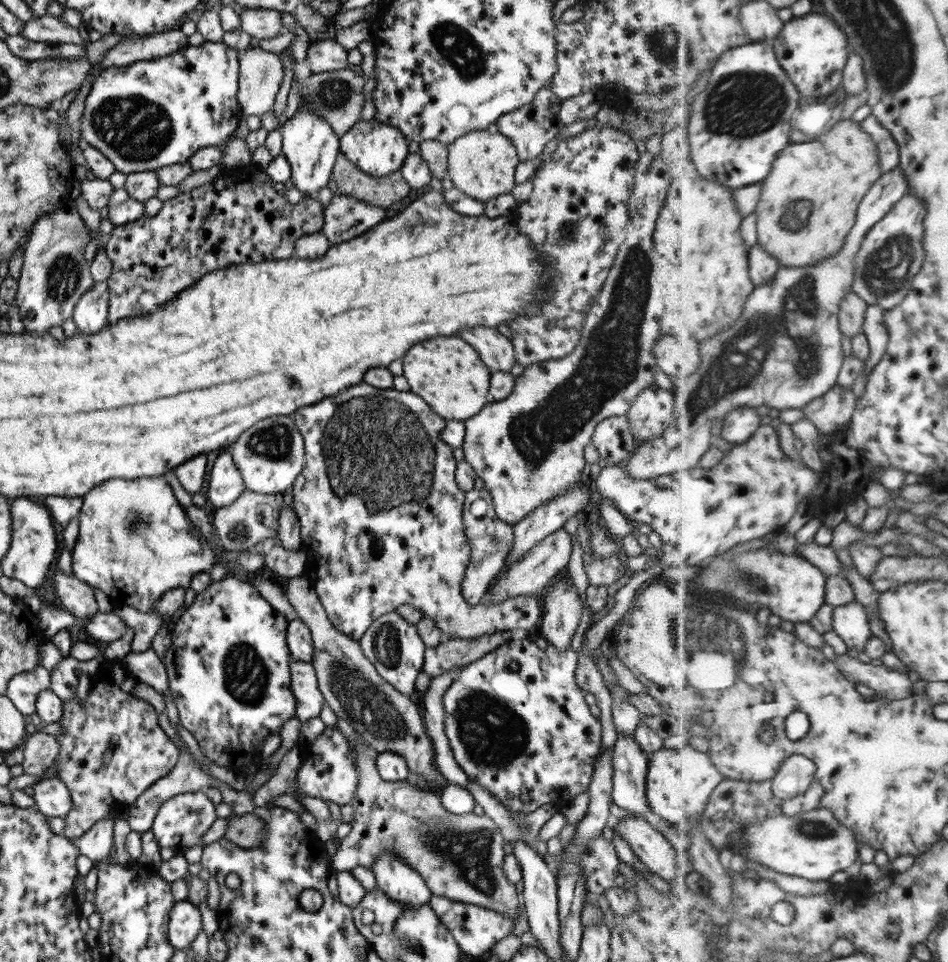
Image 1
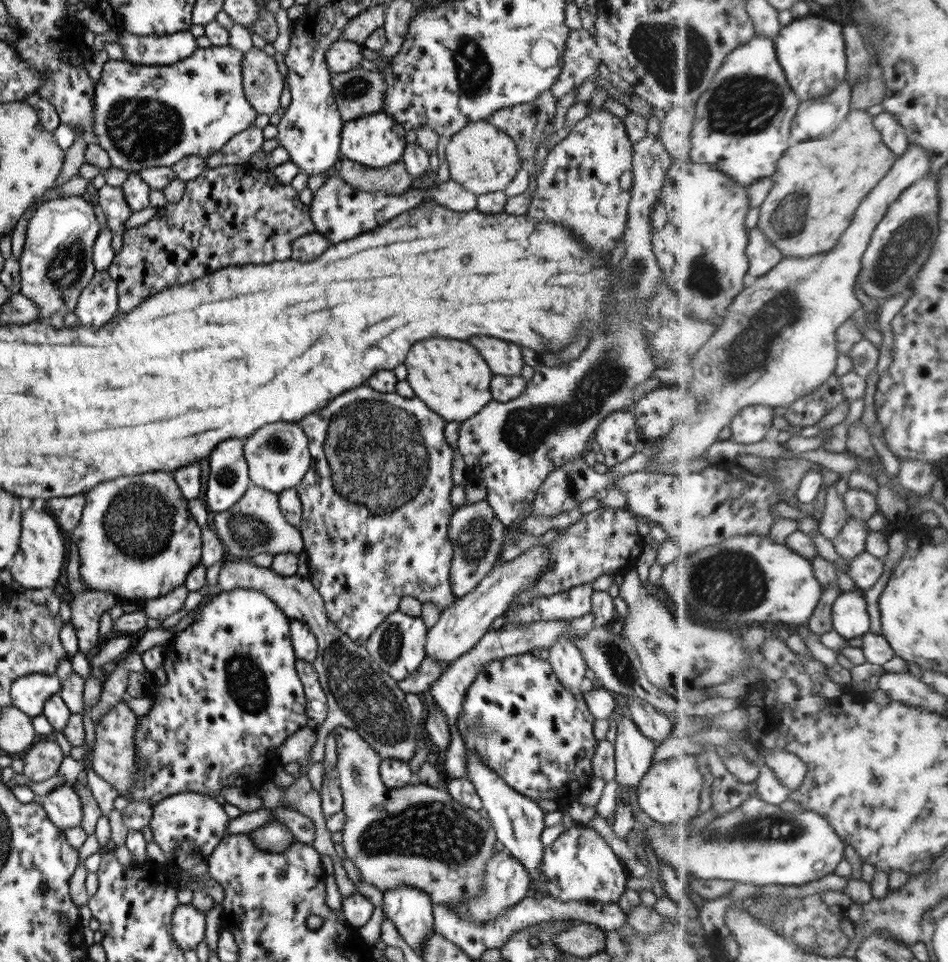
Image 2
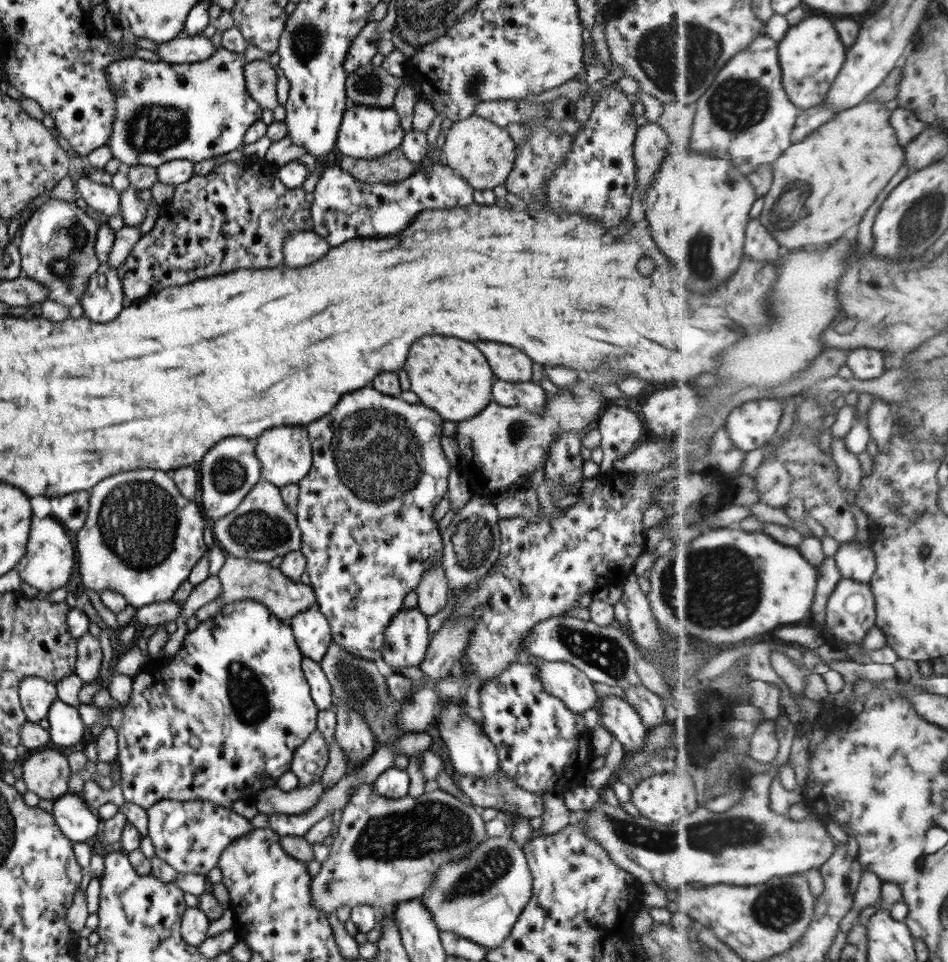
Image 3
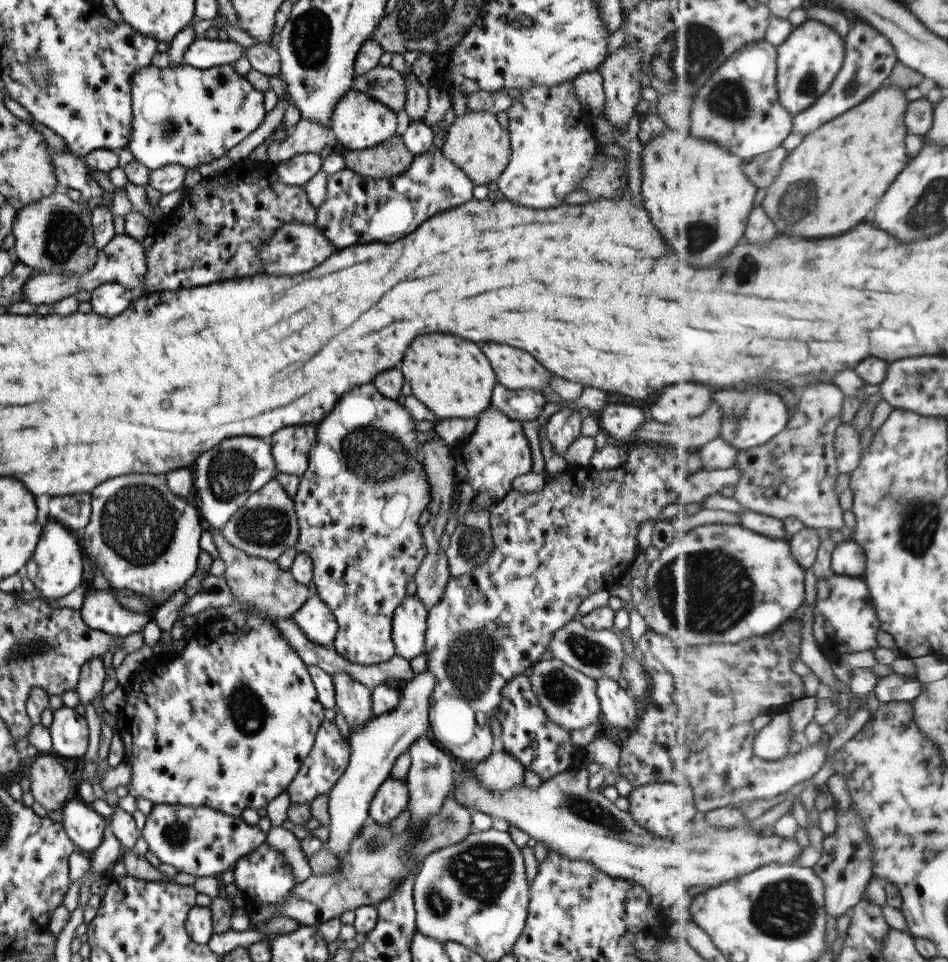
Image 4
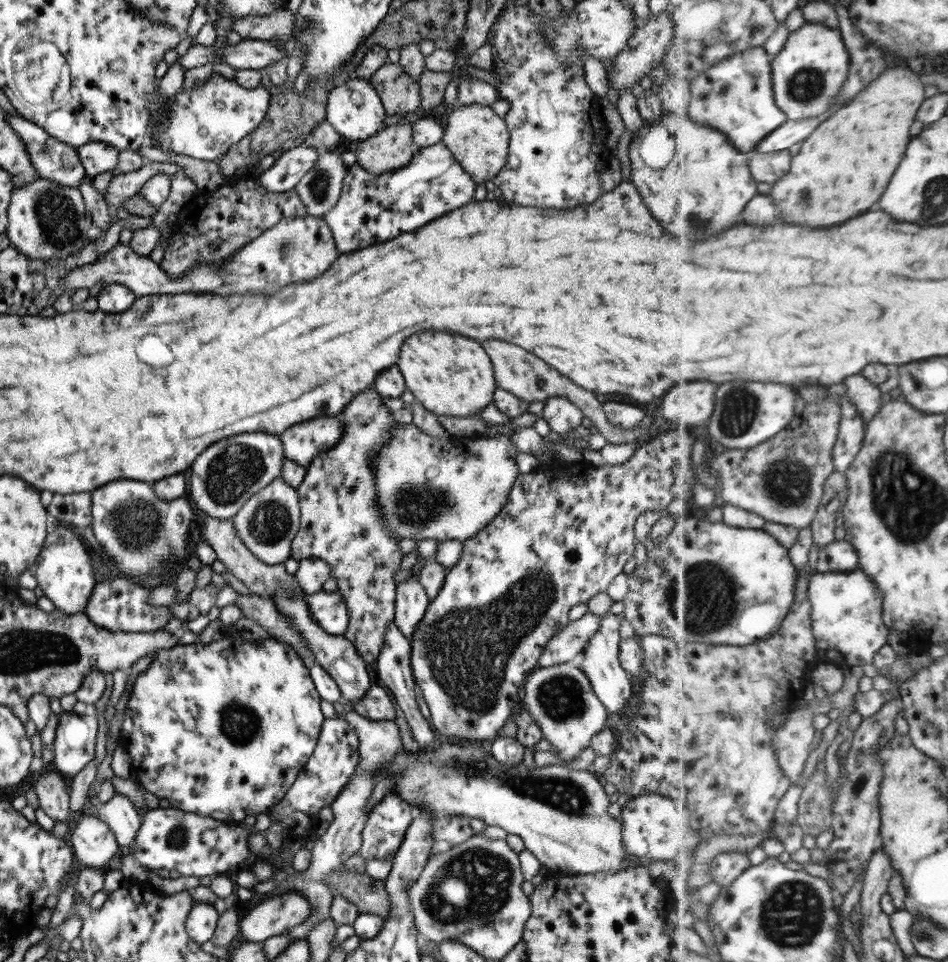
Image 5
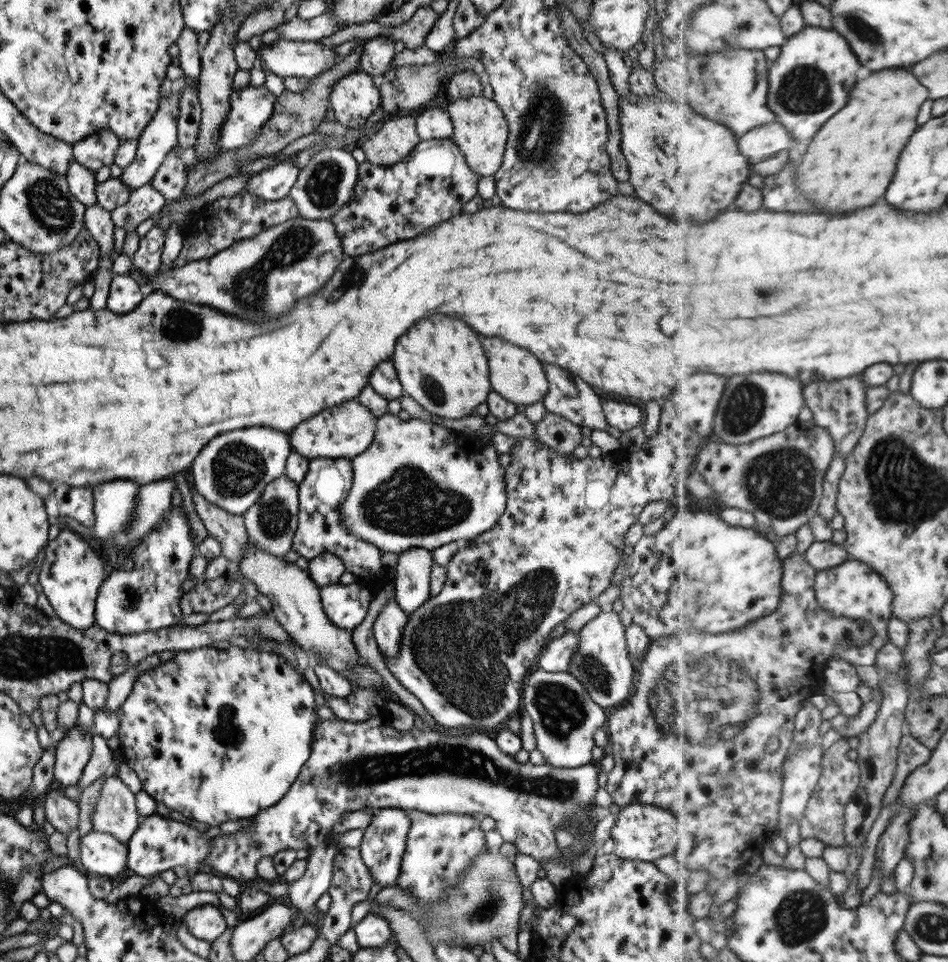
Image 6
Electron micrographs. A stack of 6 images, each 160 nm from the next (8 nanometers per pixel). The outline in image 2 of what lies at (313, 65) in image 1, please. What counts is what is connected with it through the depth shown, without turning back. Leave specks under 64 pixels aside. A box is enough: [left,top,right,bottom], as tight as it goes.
[324,38,363,73]

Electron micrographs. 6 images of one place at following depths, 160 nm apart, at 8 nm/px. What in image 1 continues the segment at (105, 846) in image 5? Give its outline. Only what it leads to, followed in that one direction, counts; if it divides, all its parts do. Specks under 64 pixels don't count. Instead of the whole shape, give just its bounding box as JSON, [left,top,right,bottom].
[32,777,71,819]

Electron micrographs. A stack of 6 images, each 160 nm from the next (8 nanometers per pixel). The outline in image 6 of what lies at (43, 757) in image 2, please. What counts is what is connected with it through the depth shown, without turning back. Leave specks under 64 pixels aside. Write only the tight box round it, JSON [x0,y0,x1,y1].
[41,790,78,836]

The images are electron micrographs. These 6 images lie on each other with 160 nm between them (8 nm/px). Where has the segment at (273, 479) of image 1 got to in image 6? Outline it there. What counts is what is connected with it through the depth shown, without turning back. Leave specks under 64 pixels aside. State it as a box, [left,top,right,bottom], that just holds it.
[287,398,376,461]

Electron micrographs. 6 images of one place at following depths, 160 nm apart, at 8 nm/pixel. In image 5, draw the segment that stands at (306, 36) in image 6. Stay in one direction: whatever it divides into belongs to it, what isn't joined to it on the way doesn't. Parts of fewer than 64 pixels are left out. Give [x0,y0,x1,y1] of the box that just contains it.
[232,8,294,44]

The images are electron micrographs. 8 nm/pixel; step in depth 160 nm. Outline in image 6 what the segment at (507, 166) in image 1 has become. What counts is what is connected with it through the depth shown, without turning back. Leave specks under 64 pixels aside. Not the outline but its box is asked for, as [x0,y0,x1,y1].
[446,96,508,177]

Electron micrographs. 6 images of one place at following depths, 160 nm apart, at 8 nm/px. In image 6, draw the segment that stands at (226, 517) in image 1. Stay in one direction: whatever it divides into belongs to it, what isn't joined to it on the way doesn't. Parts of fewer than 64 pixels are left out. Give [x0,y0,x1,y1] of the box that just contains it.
[242,474,298,556]

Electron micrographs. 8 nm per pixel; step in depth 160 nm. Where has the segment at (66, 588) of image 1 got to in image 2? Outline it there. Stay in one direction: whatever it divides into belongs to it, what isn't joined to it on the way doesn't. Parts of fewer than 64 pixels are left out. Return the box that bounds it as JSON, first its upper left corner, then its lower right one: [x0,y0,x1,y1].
[69,591,119,655]

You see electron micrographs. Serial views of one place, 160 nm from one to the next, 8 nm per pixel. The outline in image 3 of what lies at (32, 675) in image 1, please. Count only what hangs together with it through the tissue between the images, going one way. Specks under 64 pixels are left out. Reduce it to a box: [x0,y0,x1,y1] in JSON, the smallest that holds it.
[17,676,56,721]

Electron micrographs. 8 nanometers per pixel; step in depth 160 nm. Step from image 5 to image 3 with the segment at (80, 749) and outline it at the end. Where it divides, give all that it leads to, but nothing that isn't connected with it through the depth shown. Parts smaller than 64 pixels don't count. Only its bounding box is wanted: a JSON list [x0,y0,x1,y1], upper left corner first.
[48,699,85,747]

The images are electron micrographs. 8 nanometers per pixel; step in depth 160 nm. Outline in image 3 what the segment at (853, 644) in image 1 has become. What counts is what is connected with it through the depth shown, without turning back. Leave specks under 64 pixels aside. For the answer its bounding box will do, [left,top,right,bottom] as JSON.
[826,577,877,642]

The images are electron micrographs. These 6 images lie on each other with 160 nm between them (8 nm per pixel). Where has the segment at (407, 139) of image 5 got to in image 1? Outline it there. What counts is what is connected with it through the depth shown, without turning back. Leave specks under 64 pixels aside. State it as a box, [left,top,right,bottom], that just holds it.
[330,152,410,209]

